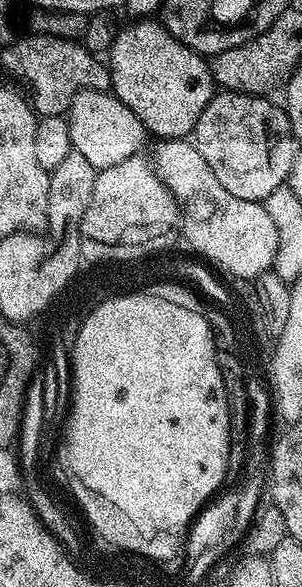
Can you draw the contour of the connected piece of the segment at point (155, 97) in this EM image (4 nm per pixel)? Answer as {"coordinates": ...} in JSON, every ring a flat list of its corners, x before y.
{"coordinates":[[148,17,129,24,118,30,107,52,112,94,139,117,150,136,158,135,161,141,192,136,199,113,215,94,210,64,179,42,160,21]]}

